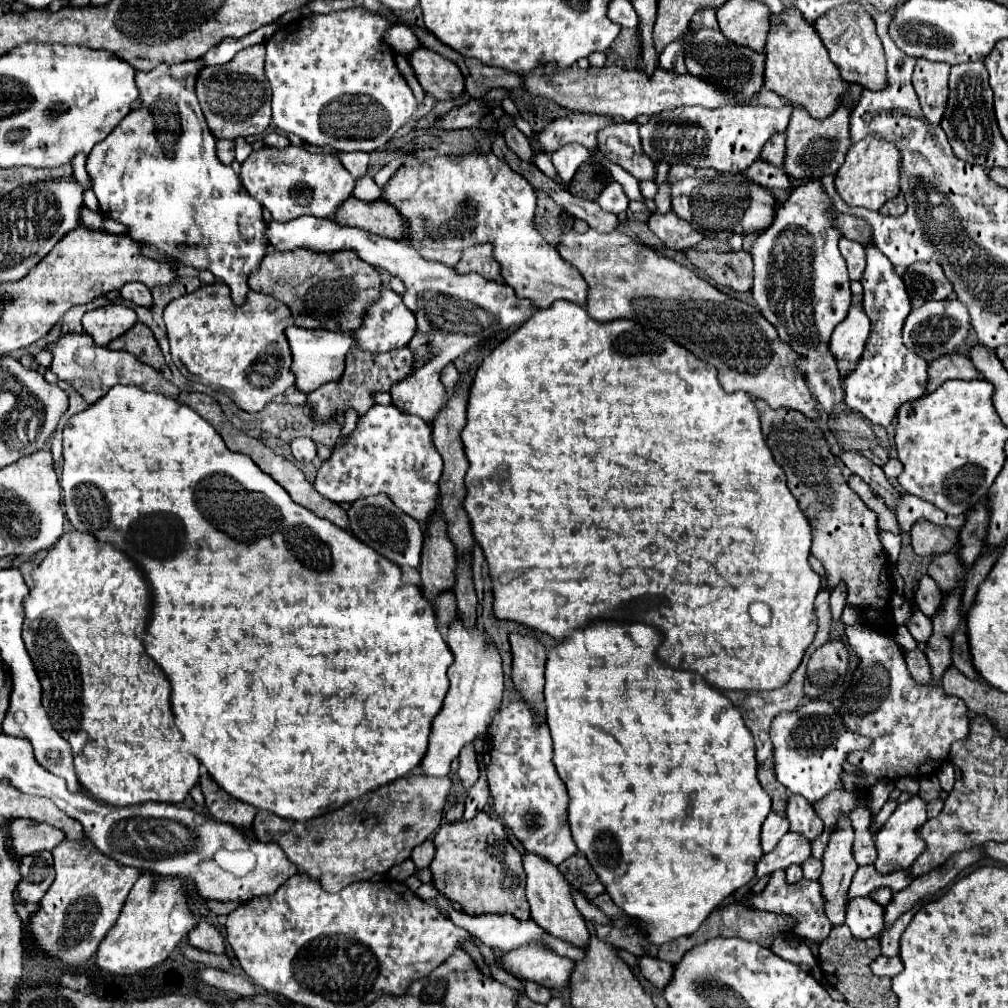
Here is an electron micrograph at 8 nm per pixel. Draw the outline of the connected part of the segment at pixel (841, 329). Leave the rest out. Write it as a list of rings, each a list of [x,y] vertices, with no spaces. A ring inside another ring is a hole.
[[[858,306],[850,308],[850,314],[840,322],[830,338],[830,352],[836,360],[858,360],[864,352],[866,338],[870,334],[870,320]]]

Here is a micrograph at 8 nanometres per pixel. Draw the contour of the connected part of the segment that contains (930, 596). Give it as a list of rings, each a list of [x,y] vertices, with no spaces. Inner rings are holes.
[[[928,574],[920,576],[918,588],[916,588],[916,592],[914,592],[914,600],[916,600],[918,608],[920,608],[926,616],[934,616],[934,612],[938,610],[938,606],[940,606],[940,602],[942,602],[942,592],[938,590],[936,582],[934,582]]]

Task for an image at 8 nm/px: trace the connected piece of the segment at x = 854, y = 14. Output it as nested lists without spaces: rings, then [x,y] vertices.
[[[848,2],[830,8],[812,24],[824,46],[828,48],[830,60],[840,68],[840,76],[844,82],[856,82],[868,90],[886,88],[886,56],[882,50],[882,42],[876,36],[874,20],[868,16],[860,2]]]

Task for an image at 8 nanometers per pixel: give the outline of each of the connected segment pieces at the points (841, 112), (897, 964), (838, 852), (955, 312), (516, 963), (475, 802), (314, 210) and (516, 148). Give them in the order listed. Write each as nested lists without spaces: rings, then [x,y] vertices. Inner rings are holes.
[[[794,106],[790,124],[786,128],[786,156],[784,156],[784,166],[786,176],[798,180],[798,182],[808,182],[814,178],[822,178],[826,174],[836,174],[838,168],[842,166],[842,160],[852,146],[850,142],[850,114],[852,110],[846,106],[838,106],[836,112],[824,120],[812,118],[806,108]]]
[[[878,956],[872,964],[870,964],[870,968],[872,968],[872,972],[876,974],[876,976],[888,976],[888,978],[894,978],[898,972],[902,972],[902,960],[900,960],[900,956],[892,956],[892,958],[888,958],[888,956]]]
[[[840,814],[836,828],[830,834],[822,864],[822,876],[820,876],[820,886],[822,886],[822,894],[824,894],[824,912],[828,916],[828,920],[836,926],[844,922],[844,914],[846,914],[846,904],[848,904],[848,888],[852,882],[852,876],[858,868],[858,864],[854,864],[854,856],[852,856],[852,840],[854,840],[854,830],[850,826],[850,818],[846,814]]]
[[[942,300],[942,302],[926,302],[920,308],[912,308],[910,316],[906,318],[906,324],[902,328],[902,340],[910,352],[916,352],[926,362],[954,352],[968,336],[970,330],[970,316],[962,302],[958,300]]]
[[[524,944],[524,948],[510,950],[502,958],[494,958],[494,962],[516,978],[558,990],[570,988],[570,974],[574,972],[574,962],[570,958],[558,956],[542,944]]]
[[[480,768],[480,780],[476,780],[472,790],[468,790],[464,820],[472,820],[484,808],[488,798],[490,798],[490,792],[488,792],[488,784],[486,784],[486,770]]]
[[[288,146],[284,150],[272,150],[266,156],[252,156],[242,164],[242,186],[266,206],[276,222],[290,222],[298,216],[310,214],[318,218],[330,218],[340,204],[352,196],[354,178],[332,154],[310,154],[304,148]]]
[[[510,126],[504,134],[504,140],[508,144],[508,148],[524,162],[532,162],[532,156],[534,156],[534,150],[530,148],[530,142],[528,138],[516,128],[516,126]]]

